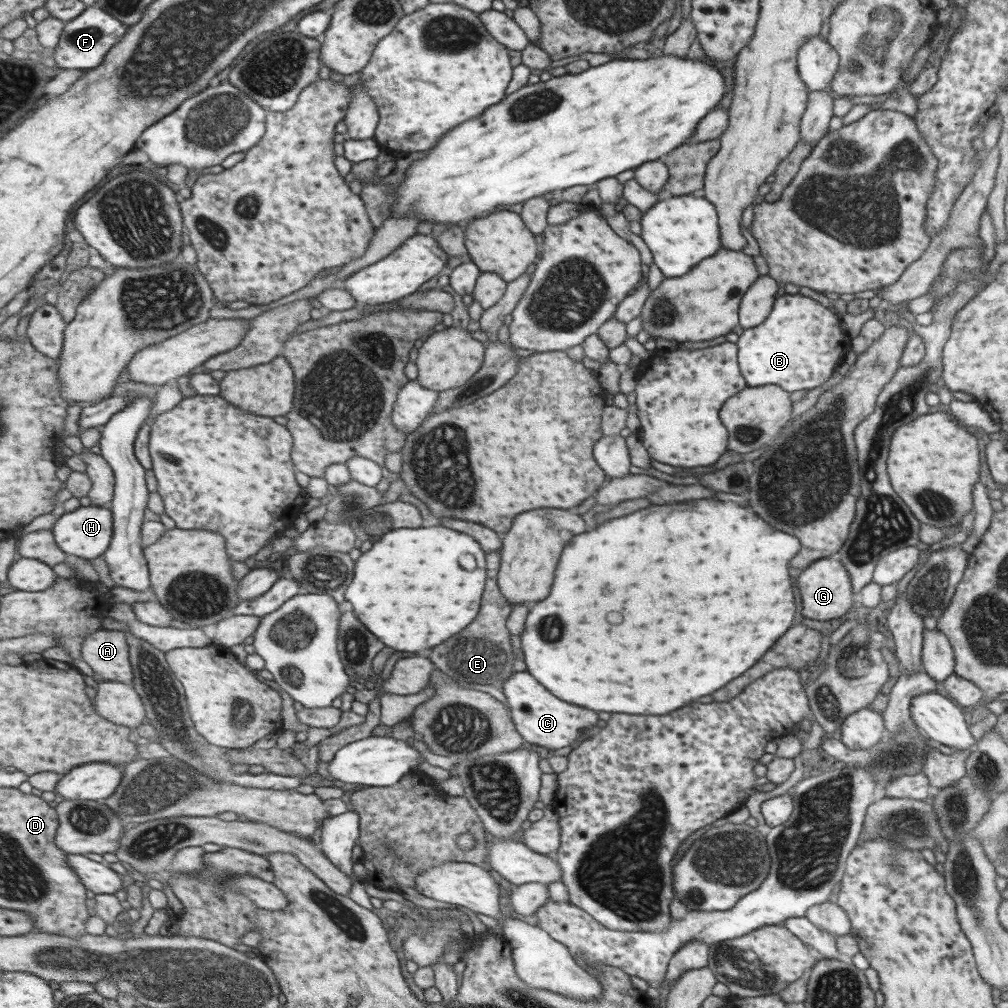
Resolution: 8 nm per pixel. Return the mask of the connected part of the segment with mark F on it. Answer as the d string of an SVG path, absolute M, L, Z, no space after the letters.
M93 4L86 9L77 19L66 23L65 30L61 35L59 46L53 48L55 65L57 68L76 68L77 70L87 71L97 68L103 64L105 56L117 42L127 34L127 26L121 20L105 12L103 8L98 8Z

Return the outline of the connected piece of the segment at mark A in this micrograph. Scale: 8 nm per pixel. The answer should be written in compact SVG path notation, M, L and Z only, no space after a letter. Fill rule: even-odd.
M101 629L86 637L84 659L107 681L128 685L134 682L127 632Z

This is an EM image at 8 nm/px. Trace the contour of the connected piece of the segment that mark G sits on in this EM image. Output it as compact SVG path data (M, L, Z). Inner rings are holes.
M835 557L815 560L797 578L797 590L801 592L801 616L811 620L831 620L845 614L851 606L851 586L847 572Z

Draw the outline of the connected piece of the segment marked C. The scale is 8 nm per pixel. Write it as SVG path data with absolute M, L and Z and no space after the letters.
M527 671L515 672L501 682L496 691L510 707L509 713L516 724L516 731L523 737L526 746L537 746L544 752L552 752L563 746L574 746L585 728L597 724L597 714L573 704L565 704L551 696Z

